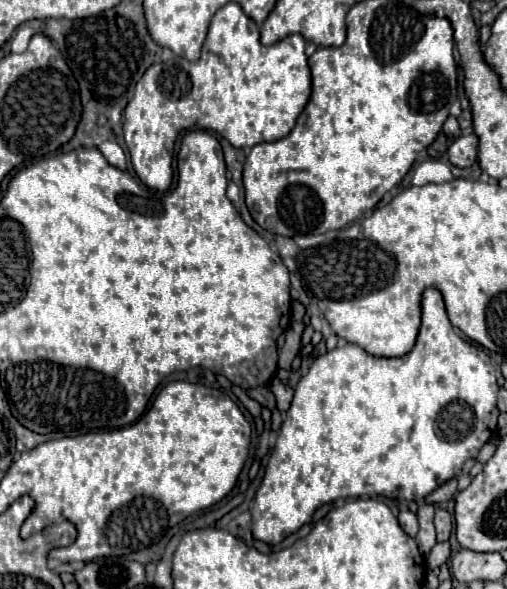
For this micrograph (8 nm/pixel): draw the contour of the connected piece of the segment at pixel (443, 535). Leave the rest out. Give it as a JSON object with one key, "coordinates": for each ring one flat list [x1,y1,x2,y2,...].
{"coordinates":[[437,508,437,512,435,512,435,528,437,528,437,542,449,540,449,534,451,534,451,516,449,516,447,510]]}

